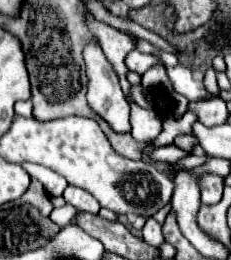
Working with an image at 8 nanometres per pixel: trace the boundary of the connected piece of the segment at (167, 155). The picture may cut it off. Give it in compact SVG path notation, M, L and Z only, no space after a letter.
M163 146L163 148L155 148L155 150L151 152L151 158L153 158L153 160L169 162L169 164L171 164L171 162L177 162L177 160L181 160L181 158L185 158L185 156L189 156L189 152L177 148L177 146Z

